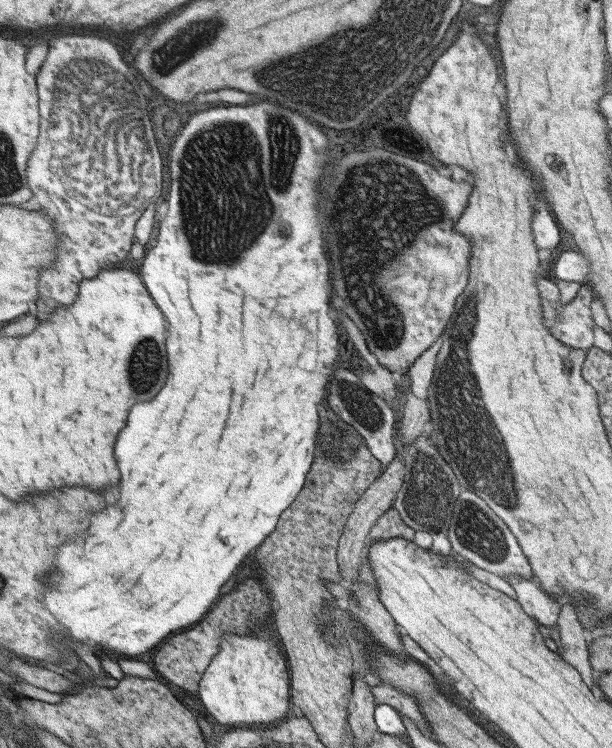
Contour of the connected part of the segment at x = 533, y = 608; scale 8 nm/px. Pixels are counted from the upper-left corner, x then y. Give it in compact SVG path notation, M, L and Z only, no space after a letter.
M511 574L507 582L513 588L513 596L515 596L513 600L521 605L527 616L547 628L557 624L562 601L551 599L549 594L545 594L534 577L523 578Z

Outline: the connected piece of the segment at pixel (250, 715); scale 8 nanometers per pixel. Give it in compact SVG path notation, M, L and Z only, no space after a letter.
M259 630L249 635L223 634L219 640L219 650L203 669L195 692L205 710L229 728L267 726L283 720L287 714L289 676L279 648Z

